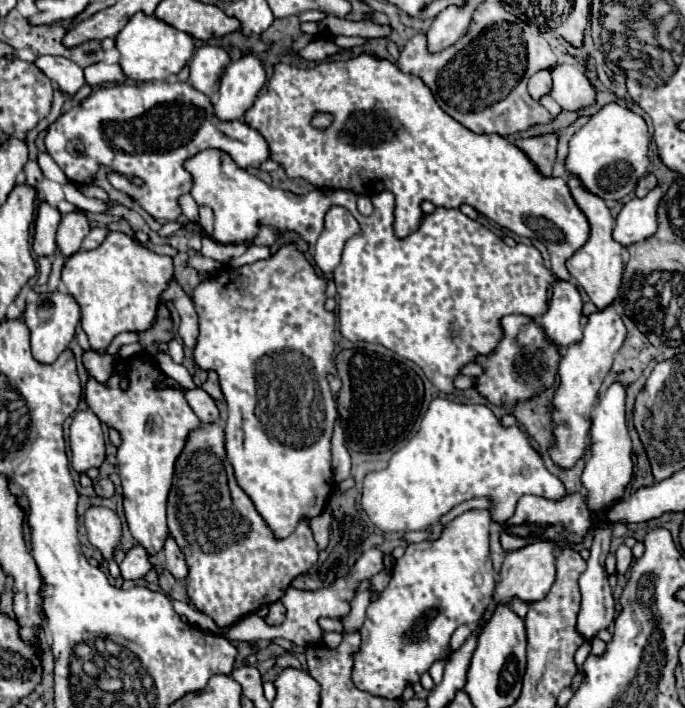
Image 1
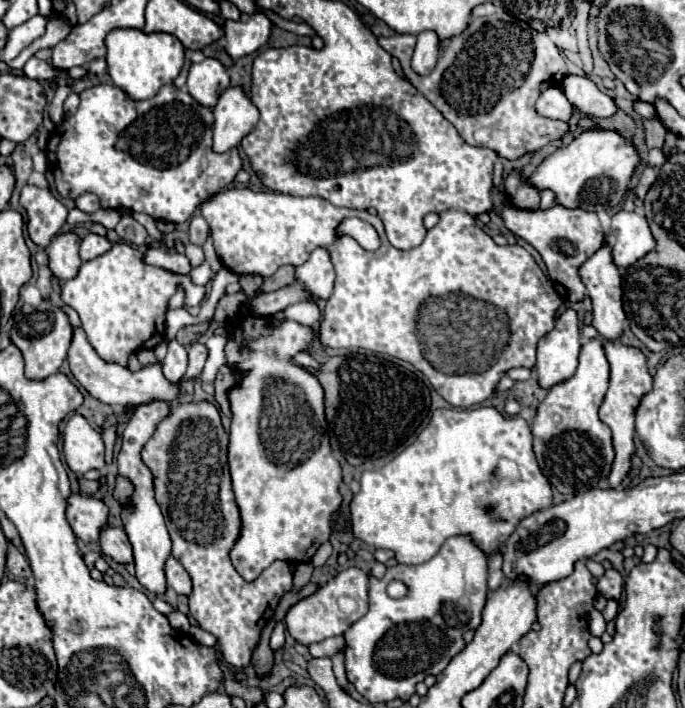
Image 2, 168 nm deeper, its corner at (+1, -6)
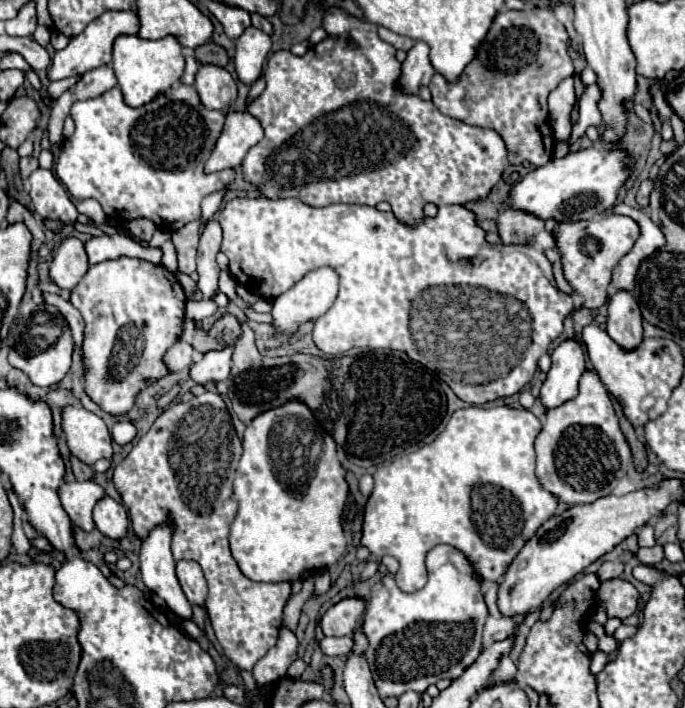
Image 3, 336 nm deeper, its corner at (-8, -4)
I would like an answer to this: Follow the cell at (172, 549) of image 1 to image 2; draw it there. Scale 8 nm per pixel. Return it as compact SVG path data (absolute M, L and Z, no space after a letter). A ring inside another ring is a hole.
M169 556L167 564L165 564L165 574L167 574L167 584L177 592L177 594L191 594L191 578L185 572L185 568L173 558Z

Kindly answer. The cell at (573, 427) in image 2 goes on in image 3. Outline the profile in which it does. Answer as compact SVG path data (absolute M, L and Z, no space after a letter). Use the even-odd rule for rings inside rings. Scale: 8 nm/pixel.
M584 370L578 396L546 412L534 448L538 454L538 480L560 502L594 502L616 488L630 466L632 454L598 372Z

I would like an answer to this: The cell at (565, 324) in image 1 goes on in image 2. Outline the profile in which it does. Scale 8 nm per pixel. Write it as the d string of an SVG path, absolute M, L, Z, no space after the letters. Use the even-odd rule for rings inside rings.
M567 308L555 322L555 328L541 338L537 346L537 380L539 386L549 390L555 384L569 380L577 368L581 342L577 314Z

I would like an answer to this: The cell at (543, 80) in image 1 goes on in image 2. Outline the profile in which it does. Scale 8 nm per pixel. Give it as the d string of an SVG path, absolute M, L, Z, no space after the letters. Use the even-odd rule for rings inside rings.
M551 86L549 90L545 90L539 96L535 108L537 108L537 114L553 118L553 120L569 122L569 118L571 118L571 104L565 98L565 94L559 88L555 88L555 86Z

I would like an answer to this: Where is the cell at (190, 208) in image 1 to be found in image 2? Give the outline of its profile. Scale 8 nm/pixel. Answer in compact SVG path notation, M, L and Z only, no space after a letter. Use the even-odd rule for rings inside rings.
M193 216L189 226L189 242L195 246L203 246L203 242L209 238L209 224L203 216Z

